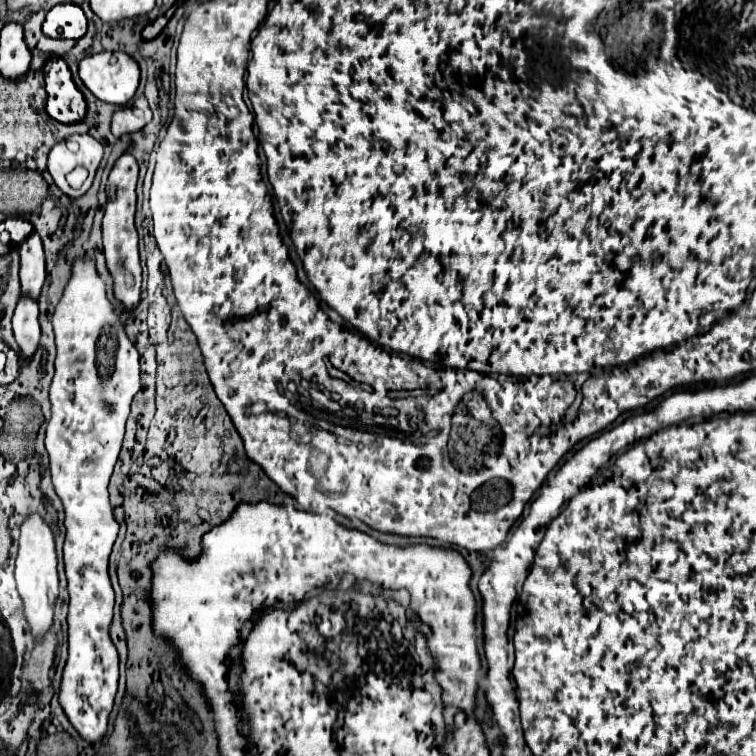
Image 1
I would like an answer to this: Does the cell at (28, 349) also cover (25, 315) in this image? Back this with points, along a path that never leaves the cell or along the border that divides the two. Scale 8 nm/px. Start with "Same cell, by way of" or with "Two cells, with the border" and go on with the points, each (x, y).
Same cell, by way of (19, 326)

